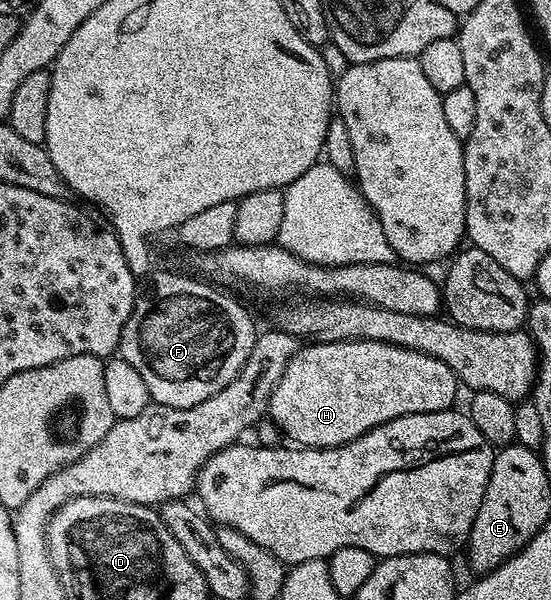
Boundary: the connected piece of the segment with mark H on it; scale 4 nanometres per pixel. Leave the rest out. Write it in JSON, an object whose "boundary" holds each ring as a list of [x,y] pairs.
{"boundary":[[[327,341],[325,343],[306,343],[299,348],[298,354],[290,360],[288,367],[284,367],[284,375],[270,396],[268,417],[269,420],[275,421],[278,424],[281,436],[283,438],[291,437],[294,440],[291,442],[295,446],[305,447],[307,449],[331,449],[333,445],[348,443],[352,439],[356,439],[360,435],[364,435],[368,431],[372,431],[376,427],[380,427],[384,423],[388,423],[397,417],[420,415],[421,413],[435,413],[436,411],[449,409],[455,404],[453,401],[458,397],[458,389],[460,390],[459,379],[452,371],[452,367],[448,367],[448,363],[440,363],[440,359],[436,359],[432,355],[424,355],[415,349],[396,347],[383,341]]]}

